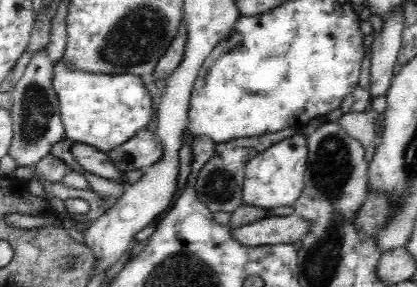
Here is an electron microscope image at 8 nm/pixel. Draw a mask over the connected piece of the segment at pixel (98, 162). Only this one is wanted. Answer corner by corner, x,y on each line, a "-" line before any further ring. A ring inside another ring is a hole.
81,142
71,143
69,151
75,161
89,173
94,173
107,179
114,179
115,181
121,180
122,173
115,170
117,167
111,164
111,160
105,156
105,152

